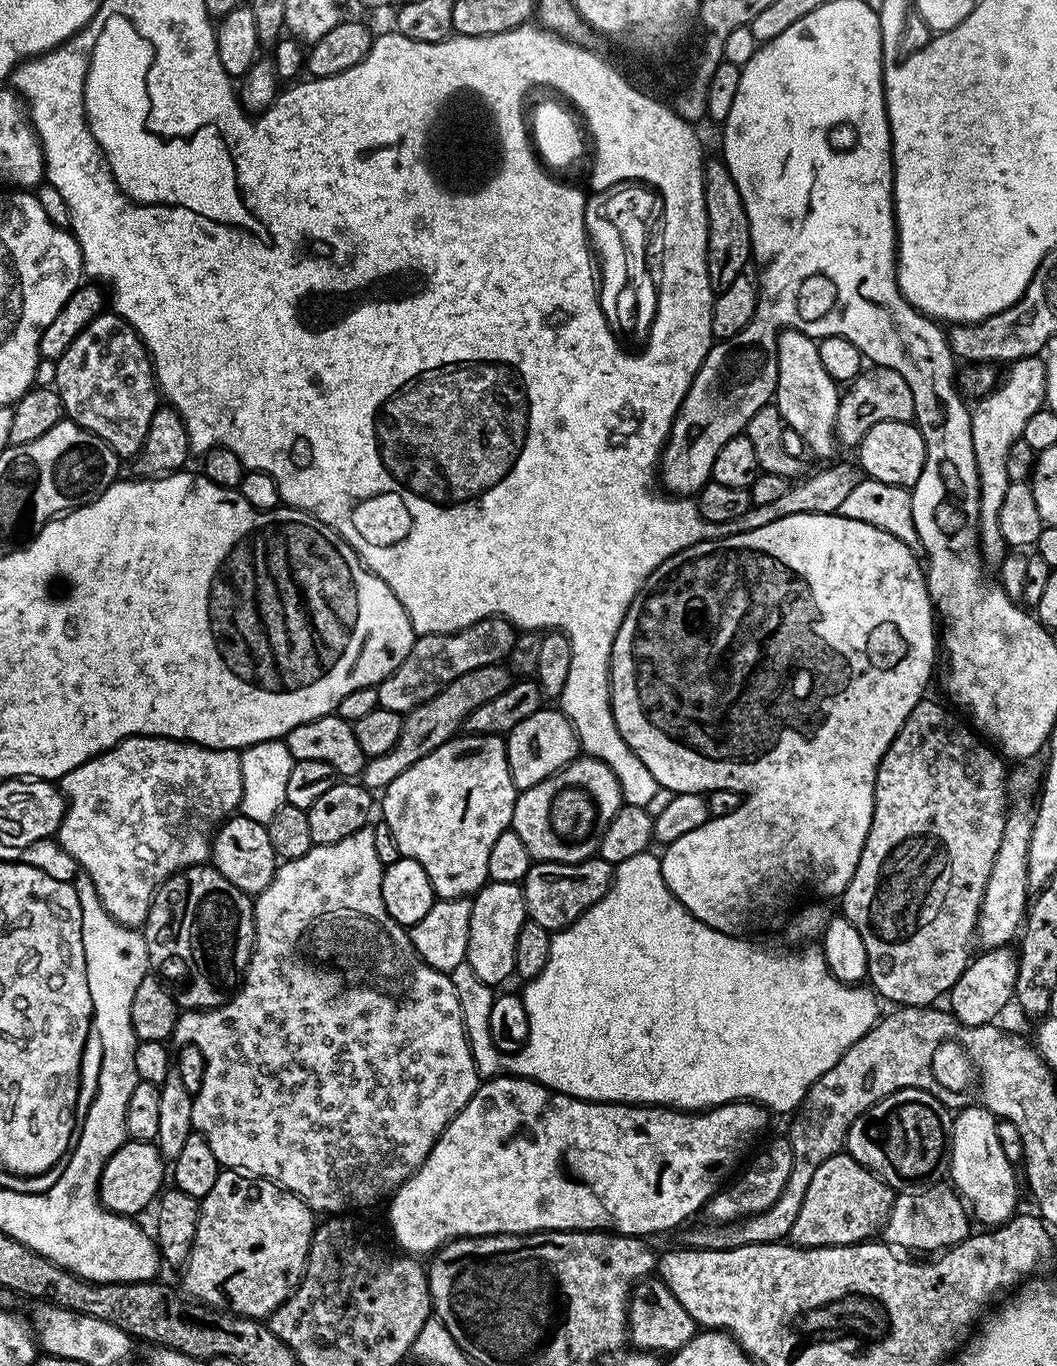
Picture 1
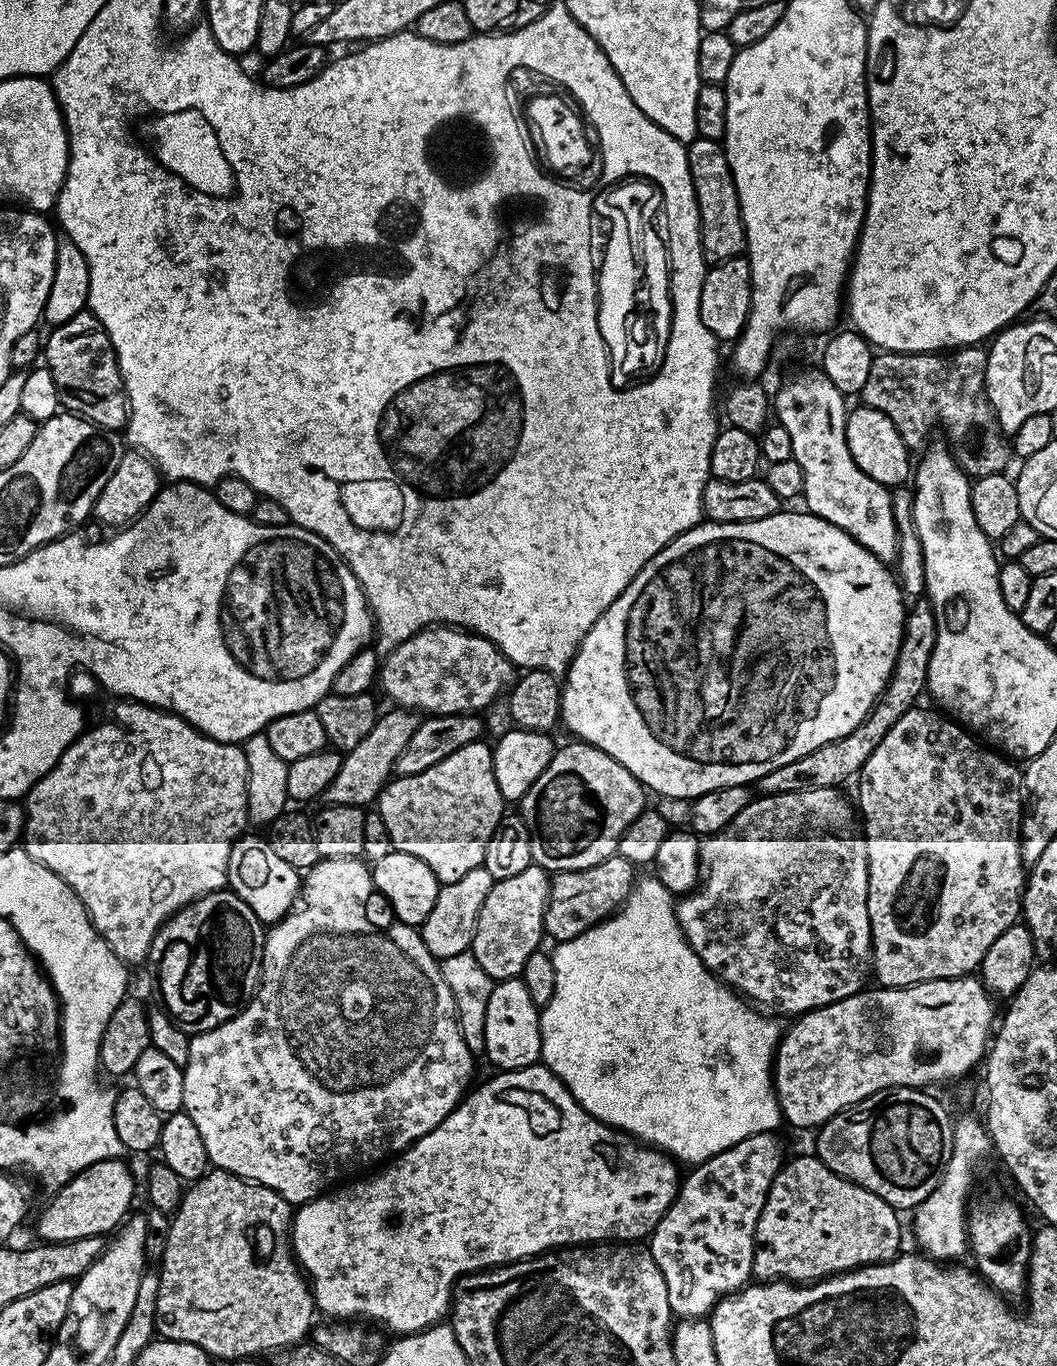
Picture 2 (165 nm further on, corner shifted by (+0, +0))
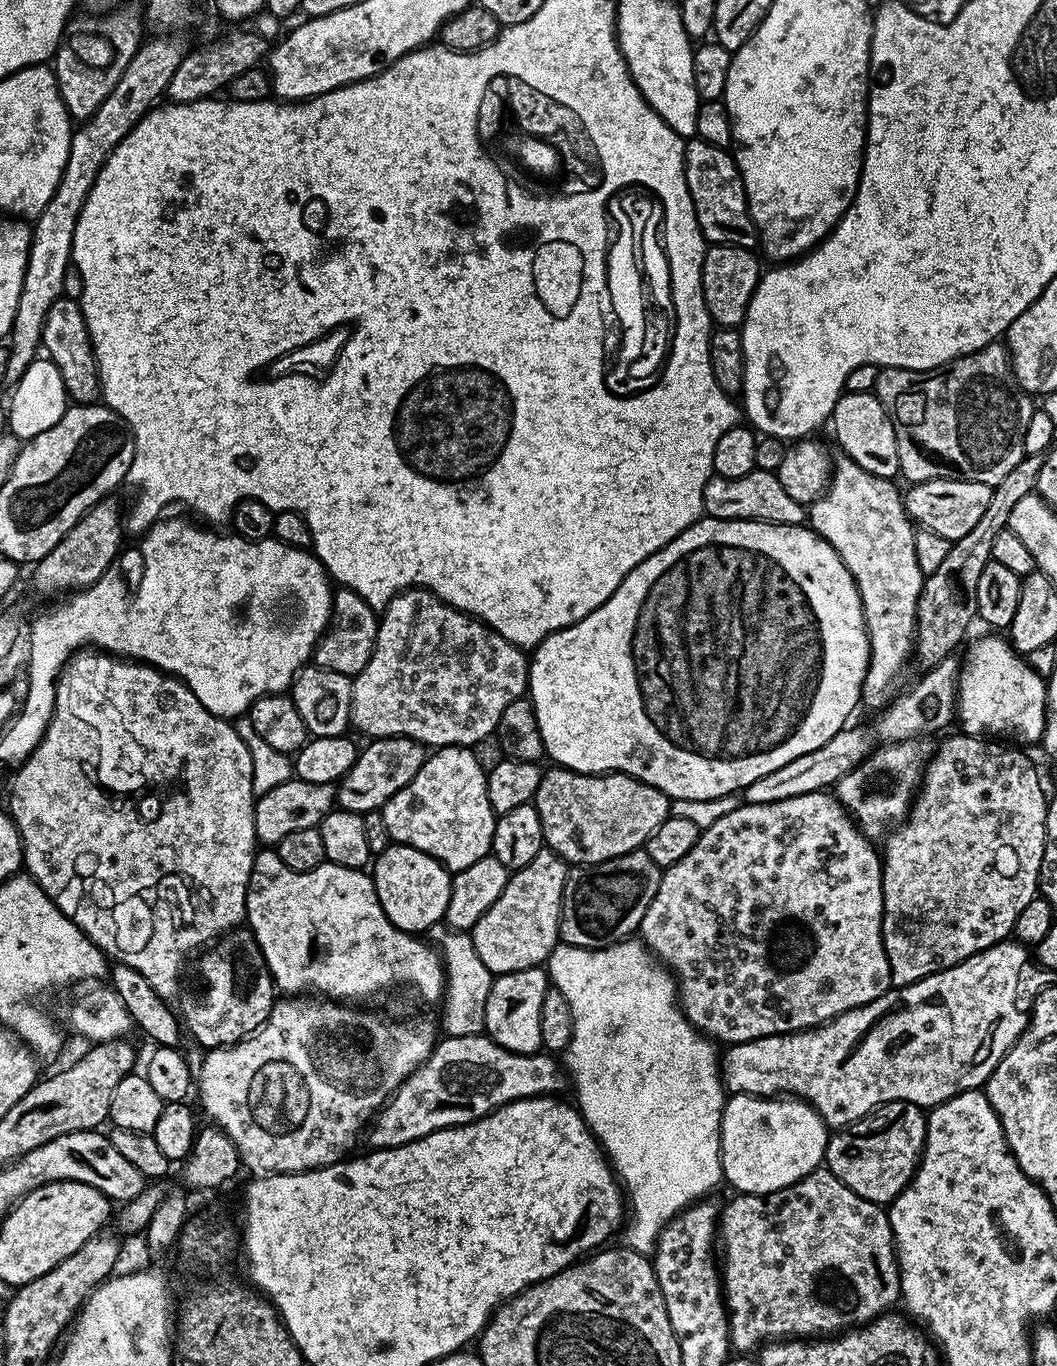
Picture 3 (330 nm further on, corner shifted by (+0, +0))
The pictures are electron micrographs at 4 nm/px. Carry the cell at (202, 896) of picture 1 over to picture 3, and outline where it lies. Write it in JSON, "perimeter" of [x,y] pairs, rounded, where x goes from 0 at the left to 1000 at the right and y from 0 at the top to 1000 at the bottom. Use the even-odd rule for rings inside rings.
{"perimeter":[[[224,678],[213,682],[203,690],[194,693],[191,699],[193,701],[189,703],[189,729],[193,731],[193,738],[176,739],[172,741],[172,748],[177,756],[179,754],[183,760],[190,764],[190,768],[216,767],[219,764],[232,761],[234,758],[243,755],[252,748],[259,734],[257,714],[254,712],[250,699],[238,680],[234,678]]]}

